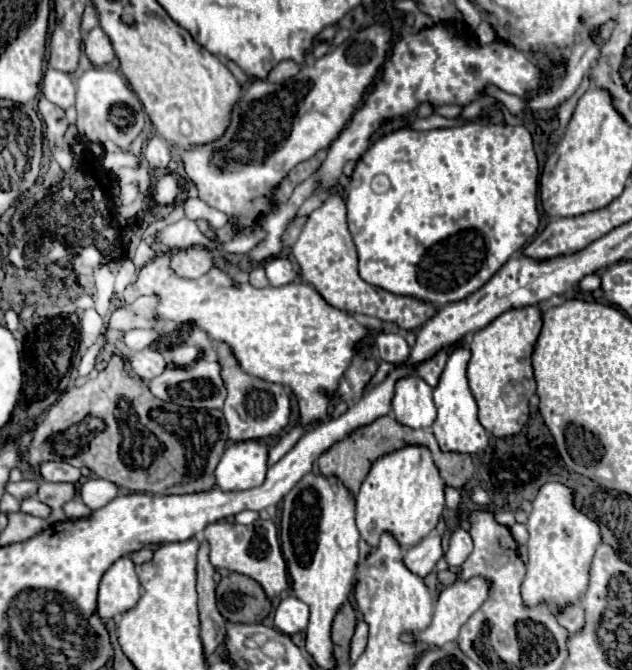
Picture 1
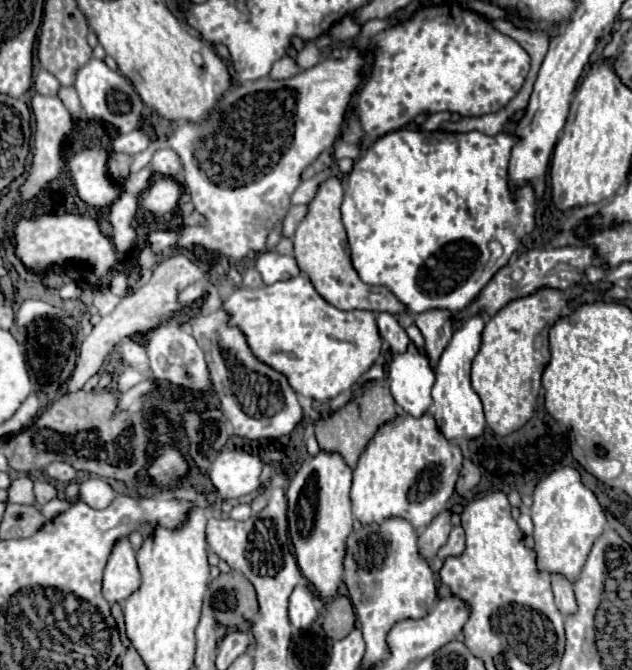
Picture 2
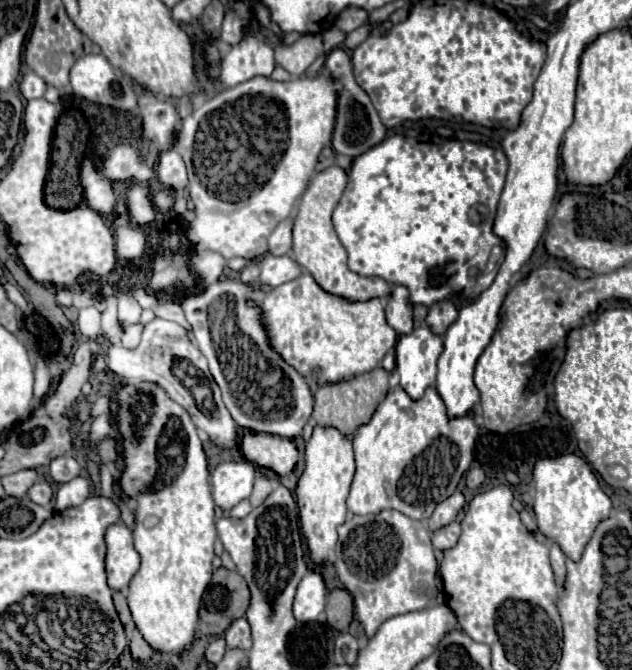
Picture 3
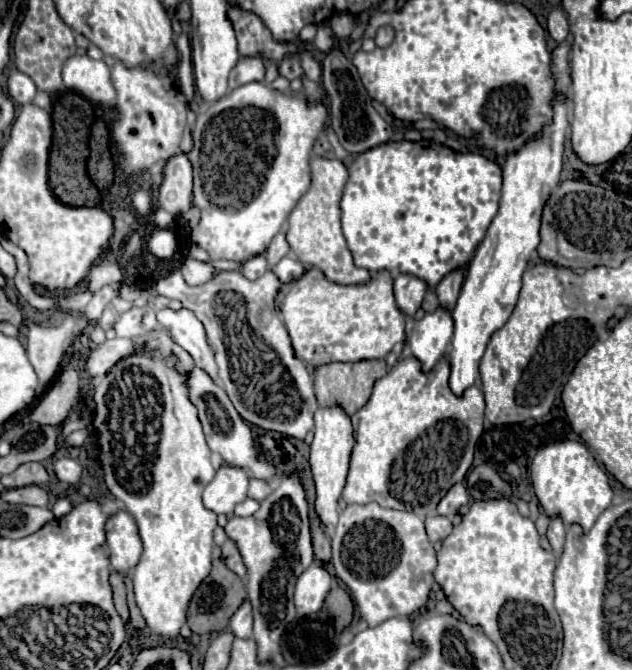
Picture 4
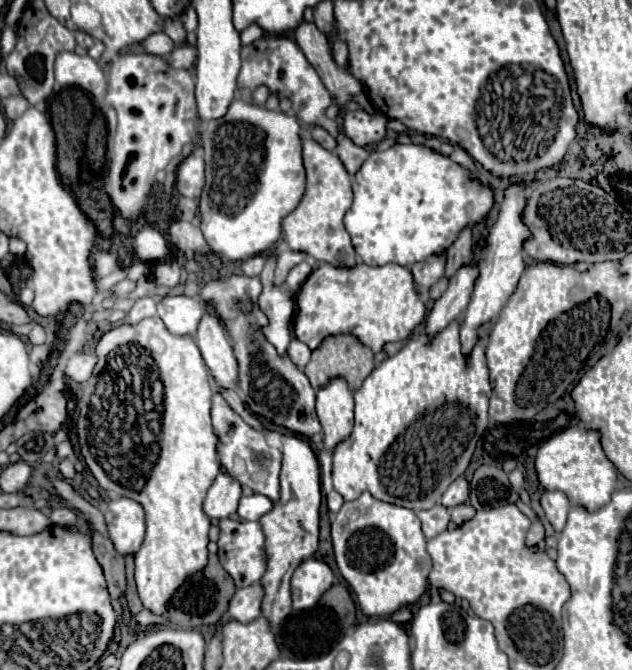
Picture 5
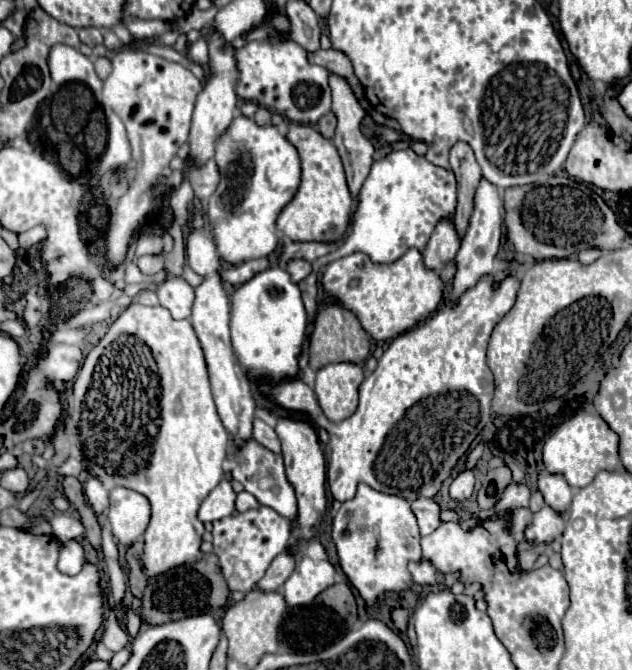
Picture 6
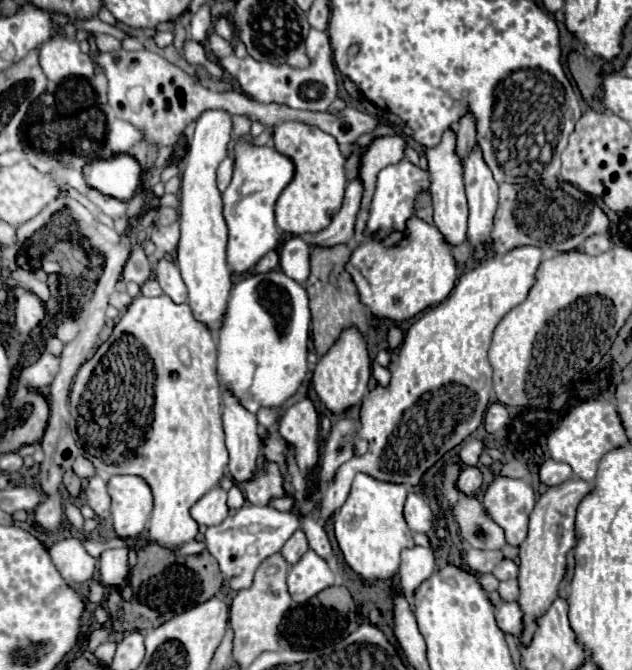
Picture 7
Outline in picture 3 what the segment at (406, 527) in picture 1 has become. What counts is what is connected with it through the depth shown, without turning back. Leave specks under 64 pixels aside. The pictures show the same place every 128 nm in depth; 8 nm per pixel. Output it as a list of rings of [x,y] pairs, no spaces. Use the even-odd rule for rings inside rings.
[[[400,386],[390,388],[370,422],[354,432],[356,474],[346,500],[348,510],[352,514],[376,514],[392,508],[414,520],[430,518],[436,504],[456,490],[464,472],[470,468],[476,436],[474,414],[468,412],[468,416],[450,418],[434,386],[420,400],[412,400]],[[428,448],[430,470],[426,460]],[[406,494],[412,494],[412,502],[404,500]]]

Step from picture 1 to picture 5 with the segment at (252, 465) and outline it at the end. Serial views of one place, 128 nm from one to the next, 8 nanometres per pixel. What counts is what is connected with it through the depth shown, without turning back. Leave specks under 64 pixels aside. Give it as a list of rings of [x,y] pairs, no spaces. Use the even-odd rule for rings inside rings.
[[[220,472],[218,478],[214,480],[214,484],[210,486],[208,496],[204,500],[206,516],[212,520],[234,516],[240,496],[242,496],[240,482],[234,480],[230,474]]]

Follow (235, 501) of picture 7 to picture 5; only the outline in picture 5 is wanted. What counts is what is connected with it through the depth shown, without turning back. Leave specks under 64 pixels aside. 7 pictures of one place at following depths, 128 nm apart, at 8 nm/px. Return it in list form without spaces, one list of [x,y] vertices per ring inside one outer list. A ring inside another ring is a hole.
[[[262,494],[242,496],[238,504],[238,516],[242,520],[260,520],[260,516],[268,514],[272,510],[272,502]]]

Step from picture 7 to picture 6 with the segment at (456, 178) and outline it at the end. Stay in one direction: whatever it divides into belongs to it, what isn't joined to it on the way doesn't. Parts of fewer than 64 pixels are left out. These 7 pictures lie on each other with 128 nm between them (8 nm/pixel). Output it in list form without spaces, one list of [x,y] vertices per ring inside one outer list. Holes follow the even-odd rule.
[[[440,220],[436,224],[428,246],[424,248],[424,264],[432,270],[440,270],[448,260],[454,260],[460,248],[460,234],[456,232],[454,220]]]

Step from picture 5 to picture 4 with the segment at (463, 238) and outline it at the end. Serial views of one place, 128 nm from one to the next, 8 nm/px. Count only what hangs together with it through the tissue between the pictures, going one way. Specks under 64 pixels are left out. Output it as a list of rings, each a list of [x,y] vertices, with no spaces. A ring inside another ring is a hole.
[[[456,268],[448,276],[444,276],[444,280],[440,280],[440,284],[436,286],[440,306],[454,308],[458,294],[460,294],[460,288],[462,288],[462,282],[464,282],[464,268]]]

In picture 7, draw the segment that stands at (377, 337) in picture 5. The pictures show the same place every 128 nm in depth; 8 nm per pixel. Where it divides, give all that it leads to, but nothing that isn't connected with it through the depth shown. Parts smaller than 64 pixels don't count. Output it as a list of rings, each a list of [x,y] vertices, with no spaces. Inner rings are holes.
[[[418,216],[408,220],[404,232],[390,232],[384,240],[366,240],[358,244],[346,270],[358,286],[360,300],[372,308],[374,316],[392,322],[404,322],[418,312],[440,304],[452,292],[458,278],[452,246],[434,224]],[[404,238],[408,242],[402,246],[400,240]]]

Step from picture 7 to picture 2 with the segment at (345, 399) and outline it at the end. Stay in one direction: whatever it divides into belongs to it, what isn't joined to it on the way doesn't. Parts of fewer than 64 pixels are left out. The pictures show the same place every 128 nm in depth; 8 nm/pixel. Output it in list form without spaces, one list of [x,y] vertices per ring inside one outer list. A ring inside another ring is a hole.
[[[320,450],[294,474],[286,498],[288,498],[288,524],[290,538],[296,550],[300,572],[330,602],[342,582],[342,560],[346,556],[346,538],[352,532],[350,512],[350,484],[352,468],[338,452]]]

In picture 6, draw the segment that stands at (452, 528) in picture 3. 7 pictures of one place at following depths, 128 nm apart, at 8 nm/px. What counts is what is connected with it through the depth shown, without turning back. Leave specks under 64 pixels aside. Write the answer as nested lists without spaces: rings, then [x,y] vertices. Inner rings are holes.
[[[430,498],[414,500],[412,502],[412,512],[414,512],[416,520],[418,520],[422,536],[432,534],[442,524],[440,522],[440,506],[434,500],[430,500]]]

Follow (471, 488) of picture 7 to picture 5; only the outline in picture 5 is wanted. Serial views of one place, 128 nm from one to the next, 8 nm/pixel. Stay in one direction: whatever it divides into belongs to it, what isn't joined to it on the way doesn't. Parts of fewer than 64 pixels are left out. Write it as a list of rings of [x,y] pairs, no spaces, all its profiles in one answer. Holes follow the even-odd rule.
[[[460,476],[460,478],[456,478],[456,480],[450,484],[450,488],[444,492],[442,504],[444,504],[446,508],[454,508],[454,506],[464,504],[464,502],[468,500],[468,496],[470,496],[470,484],[468,484],[468,480],[466,480],[464,476]]]

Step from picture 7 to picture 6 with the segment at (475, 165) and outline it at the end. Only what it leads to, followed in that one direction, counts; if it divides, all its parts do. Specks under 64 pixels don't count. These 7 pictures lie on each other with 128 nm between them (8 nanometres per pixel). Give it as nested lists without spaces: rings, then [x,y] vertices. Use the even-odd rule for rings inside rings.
[[[480,178],[480,184],[474,194],[474,210],[470,216],[468,232],[462,238],[462,246],[456,254],[456,276],[454,276],[454,288],[452,288],[452,298],[458,298],[464,290],[474,286],[480,276],[490,274],[494,270],[494,256],[500,248],[500,238],[502,238],[502,212],[500,212],[500,192],[494,184],[488,184],[488,180]]]

